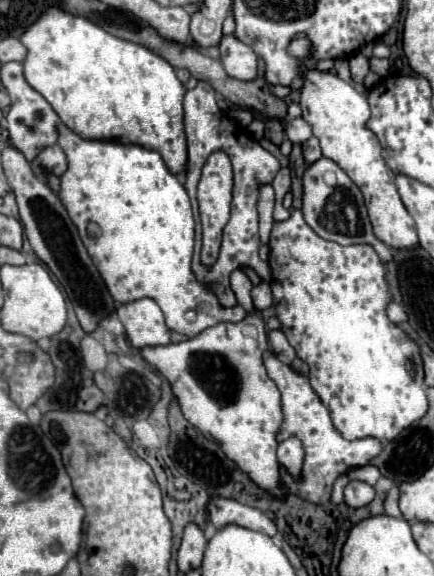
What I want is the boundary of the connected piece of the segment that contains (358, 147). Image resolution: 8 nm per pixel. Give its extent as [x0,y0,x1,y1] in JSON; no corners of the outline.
[287,34,417,248]

